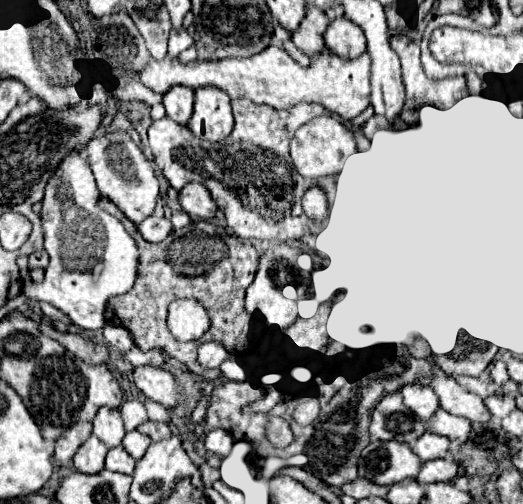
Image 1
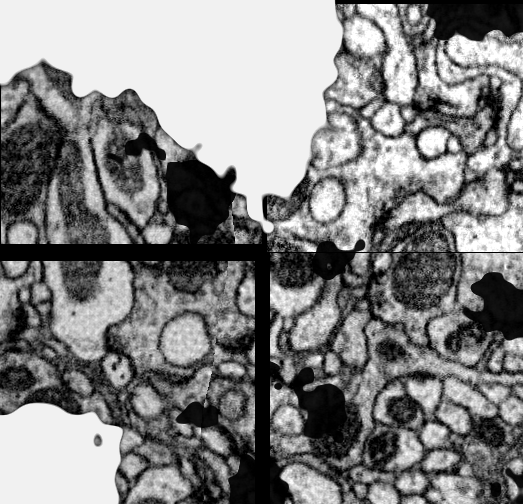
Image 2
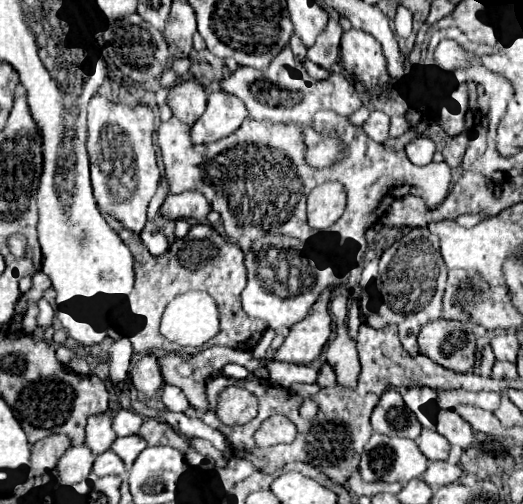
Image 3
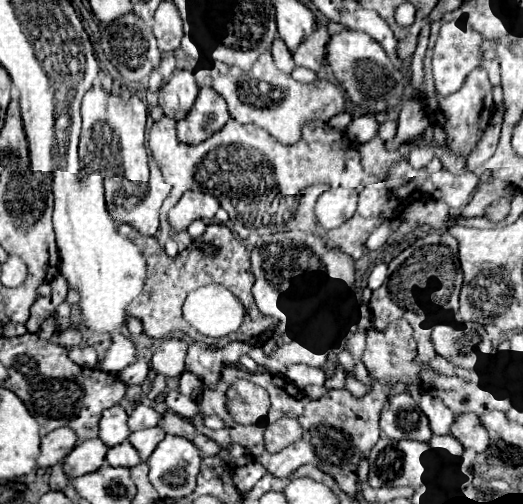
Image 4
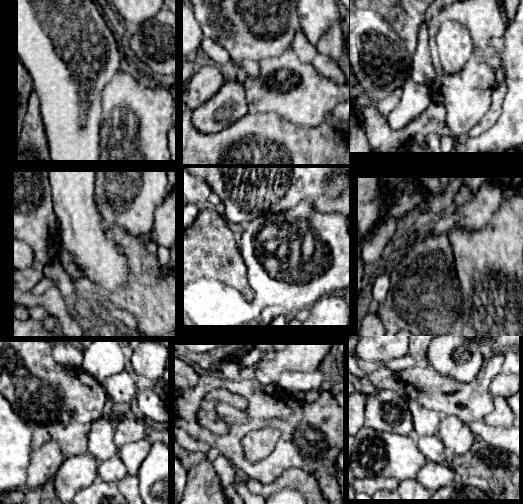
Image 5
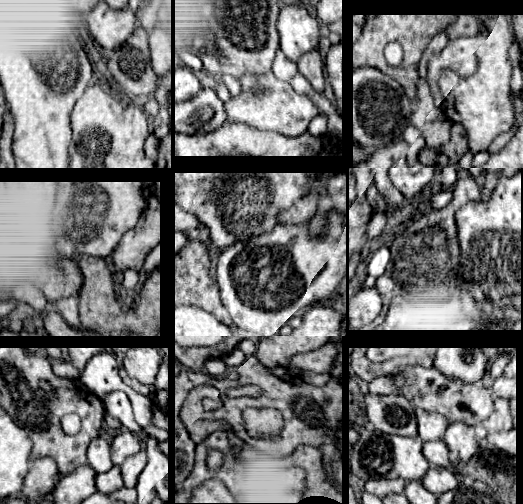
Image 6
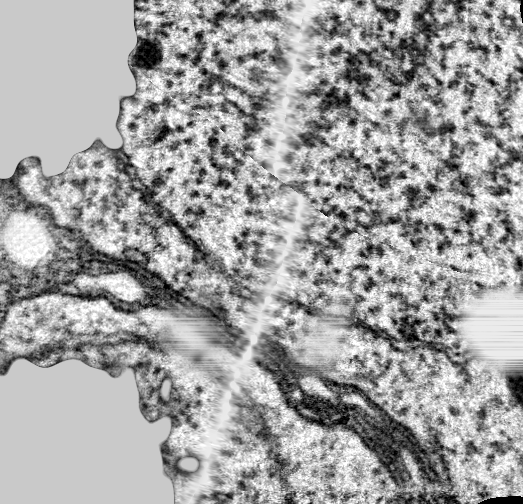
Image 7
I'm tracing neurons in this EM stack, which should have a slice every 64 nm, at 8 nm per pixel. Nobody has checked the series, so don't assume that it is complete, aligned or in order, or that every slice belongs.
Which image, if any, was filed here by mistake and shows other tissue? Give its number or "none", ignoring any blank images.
7

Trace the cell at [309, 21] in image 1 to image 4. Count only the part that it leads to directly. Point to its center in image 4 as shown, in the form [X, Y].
[311, 55]

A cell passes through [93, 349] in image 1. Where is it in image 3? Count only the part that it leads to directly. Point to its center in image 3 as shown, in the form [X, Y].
[79, 367]

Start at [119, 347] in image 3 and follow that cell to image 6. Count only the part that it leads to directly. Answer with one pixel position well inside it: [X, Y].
[119, 404]

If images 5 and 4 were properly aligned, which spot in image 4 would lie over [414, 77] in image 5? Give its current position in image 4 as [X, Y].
[411, 97]

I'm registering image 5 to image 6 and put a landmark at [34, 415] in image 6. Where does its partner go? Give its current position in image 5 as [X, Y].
[34, 403]

